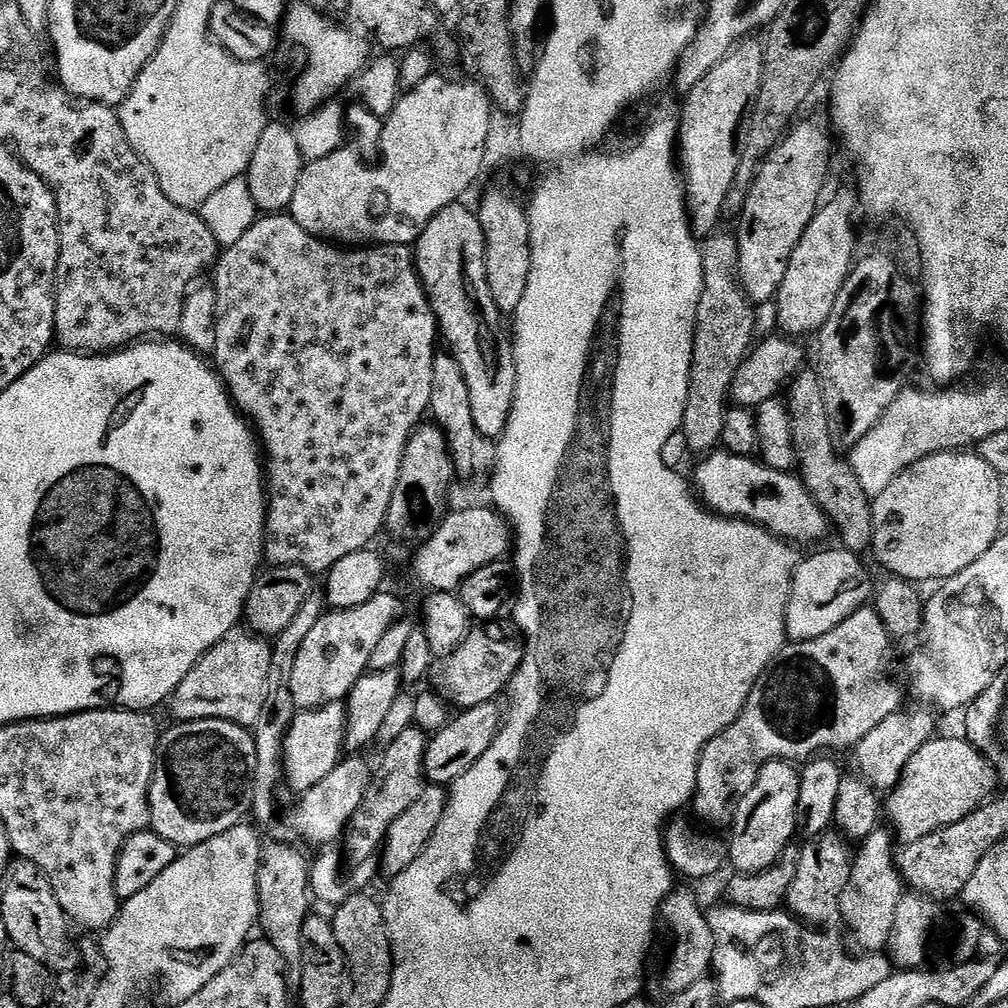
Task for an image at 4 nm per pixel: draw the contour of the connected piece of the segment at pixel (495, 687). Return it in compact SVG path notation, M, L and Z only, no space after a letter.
M473 627L468 637L451 654L439 657L430 673L435 694L456 710L493 703L497 699L495 696L507 689L524 660L523 647L517 641L515 644L512 640L499 640L480 628L483 627Z

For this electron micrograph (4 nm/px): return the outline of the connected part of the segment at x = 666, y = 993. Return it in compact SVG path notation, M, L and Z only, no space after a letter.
M675 889L660 905L658 930L664 937L659 937L660 953L655 953L646 972L646 992L653 1001L663 1002L671 996L682 994L690 986L709 975L714 950L714 938L708 919L695 898L688 890Z

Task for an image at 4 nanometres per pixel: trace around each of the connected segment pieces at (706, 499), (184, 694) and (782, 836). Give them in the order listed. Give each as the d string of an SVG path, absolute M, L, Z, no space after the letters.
M723 450L713 451L701 460L704 461L696 468L694 488L707 511L747 521L793 546L812 544L830 532L824 511L795 475L779 472L746 456L732 456Z
M244 626L231 628L182 678L170 701L172 720L229 720L255 729L262 701L266 698L266 677L270 675L271 643Z
M771 760L770 763L762 766L750 794L746 794L746 798L742 798L736 811L736 820L740 822L745 820L744 829L732 840L732 848L730 844L730 864L736 867L737 873L753 876L755 872L766 870L793 843L792 835L798 832L796 811L798 810L799 789L800 768L795 763L786 760Z

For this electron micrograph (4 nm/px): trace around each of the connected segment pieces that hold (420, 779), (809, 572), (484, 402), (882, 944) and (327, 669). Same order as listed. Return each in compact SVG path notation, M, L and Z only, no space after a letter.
M411 726L403 730L398 738L390 741L383 749L384 761L372 773L372 781L366 790L366 798L362 798L362 806L358 806L358 810L354 814L354 818L350 823L342 837L342 845L344 844L344 852L348 855L348 860L352 866L364 866L369 862L375 861L378 853L383 849L384 839L390 830L390 826L394 826L394 822L401 816L402 813L423 794L426 787L426 777L424 774L424 755L426 754L426 746L428 745L429 737L423 729Z
M845 548L824 550L797 563L791 578L787 604L784 607L785 637L791 643L810 641L821 637L844 622L850 614L865 605L870 596L870 584L866 582L866 570L857 553Z
M461 206L444 208L433 220L424 225L422 234L416 239L414 245L414 267L420 284L428 296L433 315L436 316L439 335L448 343L447 351L455 358L462 378L466 380L469 402L472 407L472 417L478 430L485 438L496 438L503 433L508 424L508 416L512 412L512 388L500 388L496 381L496 348L492 340L484 336L484 328L480 325L480 316L476 313L476 304L468 293L468 280L464 277L464 223L468 220L468 212Z
M878 826L865 840L859 841L852 861L852 873L846 890L842 890L840 899L839 919L844 919L846 927L852 931L852 936L864 946L875 946L877 949L887 949L890 943L890 932L894 927L895 910L898 902L906 893L904 879L896 869L897 853L892 852L894 836L887 827Z
M381 590L372 596L362 606L353 608L337 608L325 611L324 617L310 630L310 634L302 642L302 650L298 650L298 659L294 661L294 670L290 674L290 694L293 705L297 709L321 708L327 704L338 704L347 701L350 690L368 671L370 654L374 654L374 646L390 626L401 619L400 600L391 596L387 590Z

